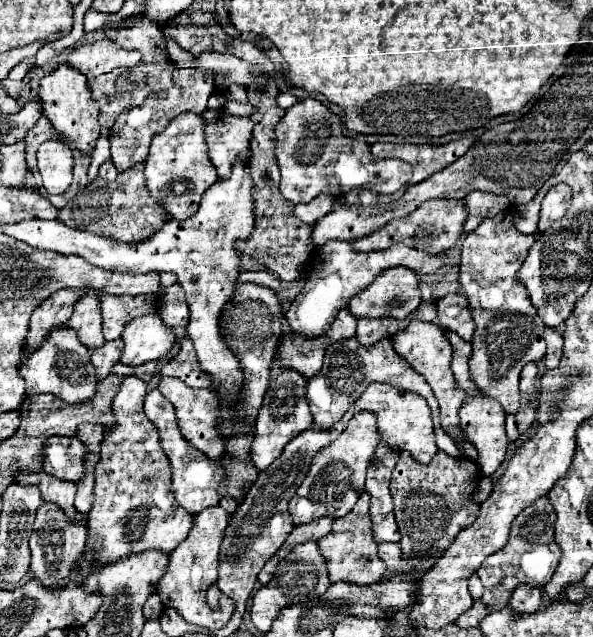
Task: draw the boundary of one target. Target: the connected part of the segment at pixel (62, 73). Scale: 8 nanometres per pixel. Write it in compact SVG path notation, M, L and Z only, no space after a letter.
M60 63L52 73L42 77L40 81L40 101L44 107L44 115L52 121L56 131L62 139L68 139L68 143L82 153L90 153L96 145L96 139L100 137L100 125L98 125L98 103L92 97L92 91L88 89L88 79L82 75L76 67L68 63Z

